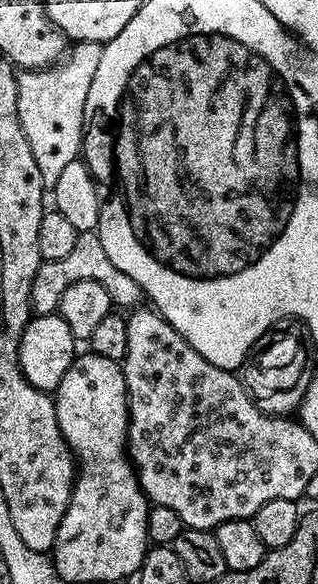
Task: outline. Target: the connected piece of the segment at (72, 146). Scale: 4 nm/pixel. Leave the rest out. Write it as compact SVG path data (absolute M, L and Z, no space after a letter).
M95 41L76 42L68 51L67 57L53 67L43 70L21 70L17 75L16 112L19 116L24 136L31 147L31 154L39 167L40 178L47 188L51 188L60 173L78 159L83 146L84 120L87 92L95 78L95 68L99 68L103 44Z

